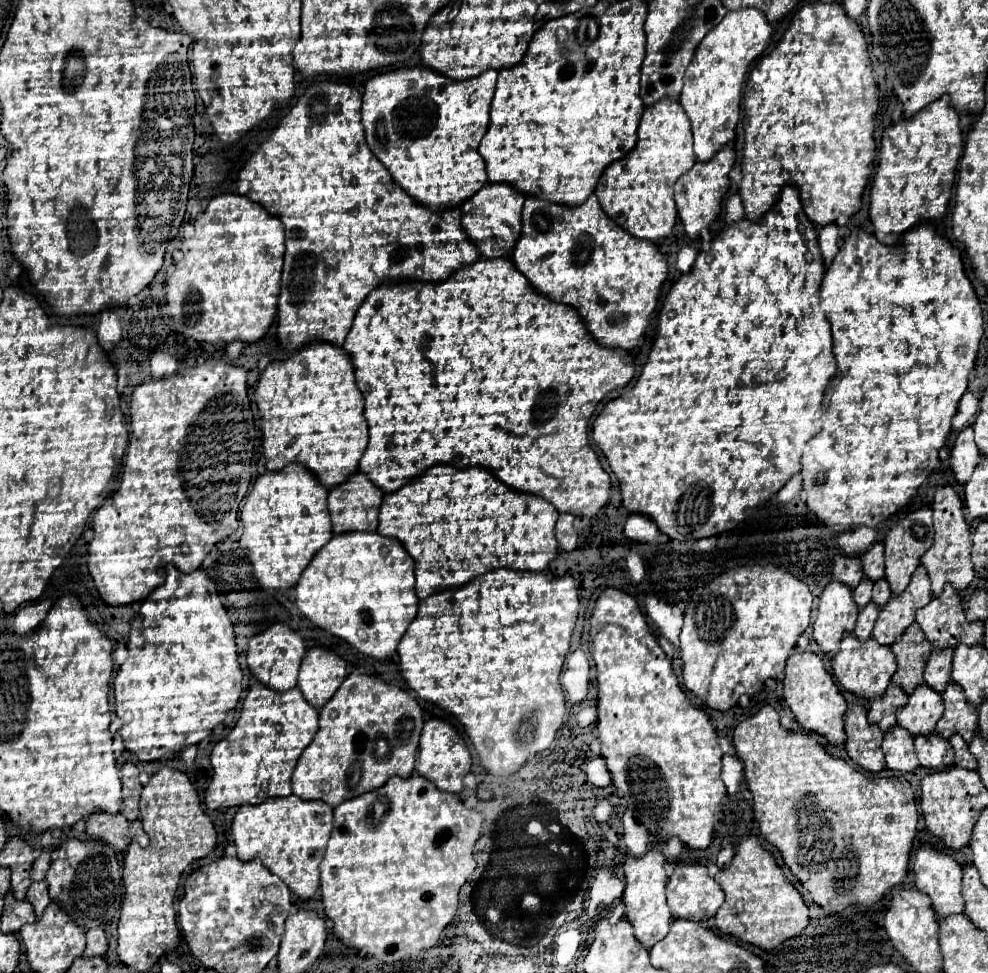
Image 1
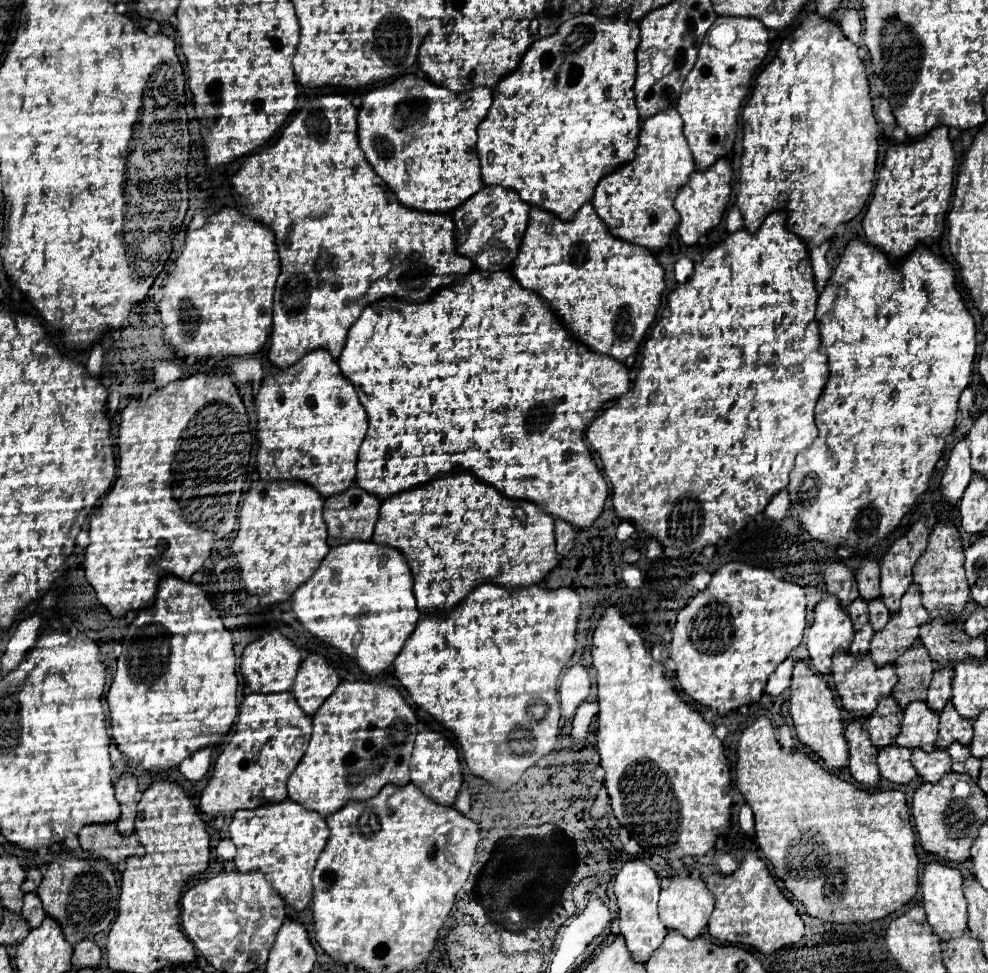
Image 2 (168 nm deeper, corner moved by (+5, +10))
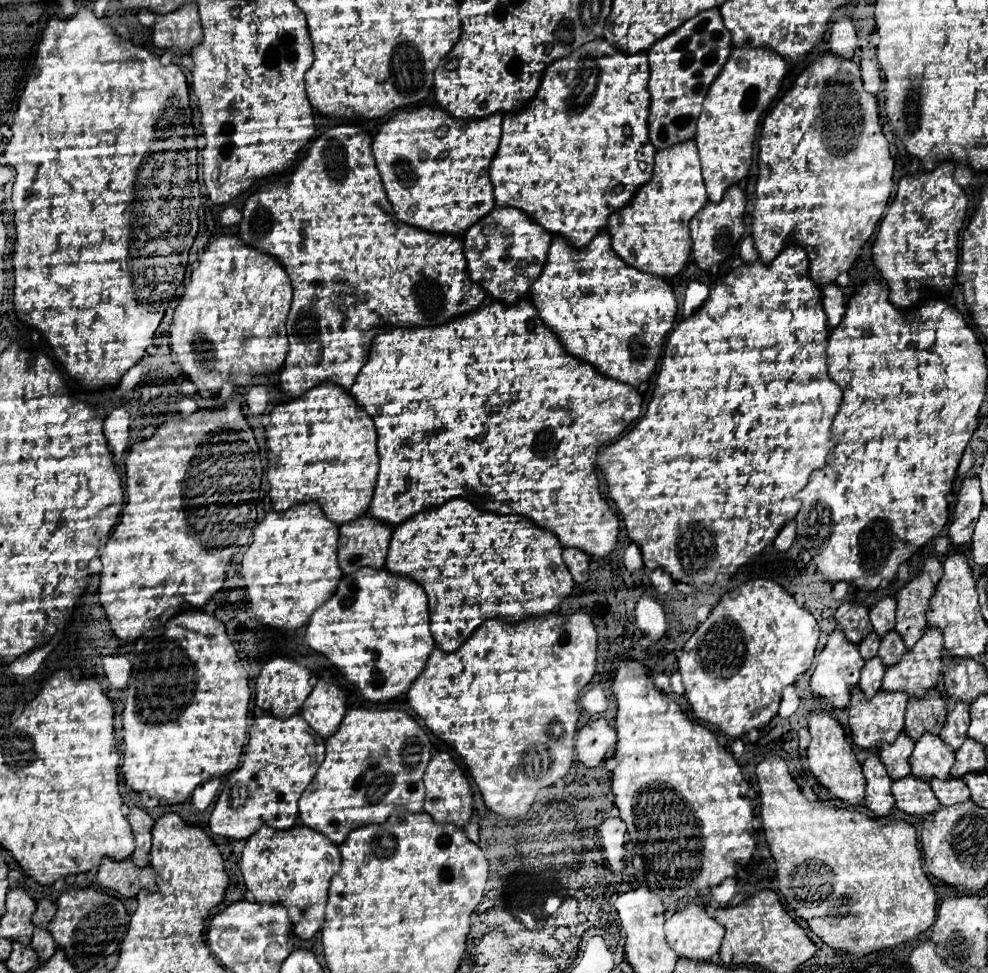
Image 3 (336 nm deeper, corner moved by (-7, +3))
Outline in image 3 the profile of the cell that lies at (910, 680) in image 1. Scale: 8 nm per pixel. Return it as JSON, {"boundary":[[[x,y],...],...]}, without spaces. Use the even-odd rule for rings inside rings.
{"boundary":[[[939,689],[929,691],[923,699],[911,697],[905,711],[905,733],[917,741],[923,733],[939,735],[947,719],[947,699]]]}

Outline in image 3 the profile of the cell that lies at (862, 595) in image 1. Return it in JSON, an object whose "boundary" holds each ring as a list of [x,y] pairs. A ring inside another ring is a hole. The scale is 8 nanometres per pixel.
{"boundary":[[[869,633],[863,641],[863,645],[859,645],[859,651],[861,651],[861,657],[867,661],[871,657],[877,655],[877,649],[879,649],[879,637],[875,633]]]}

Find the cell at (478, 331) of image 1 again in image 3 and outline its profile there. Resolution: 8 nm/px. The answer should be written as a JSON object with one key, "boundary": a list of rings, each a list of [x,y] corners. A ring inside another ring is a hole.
{"boundary":[[[523,299],[515,305],[491,301],[487,307],[479,307],[477,311],[451,319],[449,323],[439,325],[439,327],[421,327],[421,329],[397,327],[393,331],[377,335],[373,339],[369,361],[357,375],[357,381],[349,393],[355,399],[355,403],[367,411],[367,415],[373,419],[377,427],[377,449],[379,449],[381,463],[379,463],[379,479],[377,479],[375,495],[369,507],[369,515],[373,519],[389,527],[397,527],[421,511],[439,507],[451,499],[461,497],[477,505],[477,509],[481,511],[489,511],[497,515],[523,515],[531,519],[531,523],[535,523],[537,527],[547,529],[553,535],[557,535],[563,549],[575,547],[599,559],[607,557],[615,549],[617,535],[619,535],[619,519],[599,493],[599,481],[595,475],[595,459],[597,459],[597,451],[603,445],[615,441],[633,421],[637,421],[637,417],[641,415],[641,395],[635,387],[603,377],[589,363],[569,355],[559,343],[559,339],[551,335],[551,329],[543,325],[531,301]]]}

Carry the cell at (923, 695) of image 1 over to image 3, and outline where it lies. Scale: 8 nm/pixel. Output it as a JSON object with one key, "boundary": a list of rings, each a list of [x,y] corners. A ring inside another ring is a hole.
{"boundary":[[[923,735],[915,743],[915,751],[911,757],[911,769],[915,777],[925,781],[931,781],[931,777],[949,779],[953,763],[955,753],[937,735]]]}

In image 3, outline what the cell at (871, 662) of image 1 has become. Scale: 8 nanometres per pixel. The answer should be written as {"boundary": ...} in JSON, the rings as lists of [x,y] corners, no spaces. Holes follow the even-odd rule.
{"boundary":[[[859,687],[851,691],[851,703],[847,707],[849,711],[849,729],[851,729],[851,739],[859,749],[879,749],[883,743],[893,743],[897,735],[905,727],[905,705],[909,697],[905,693],[885,693],[879,691],[871,701],[863,695]]]}

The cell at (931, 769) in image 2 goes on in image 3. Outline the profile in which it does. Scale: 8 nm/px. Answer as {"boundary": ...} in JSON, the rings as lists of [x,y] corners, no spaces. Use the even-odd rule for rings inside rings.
{"boundary":[[[931,779],[929,783],[931,783],[931,789],[933,789],[935,797],[945,807],[957,805],[957,803],[965,803],[969,799],[969,789],[967,789],[963,779],[947,779],[947,781]]]}

